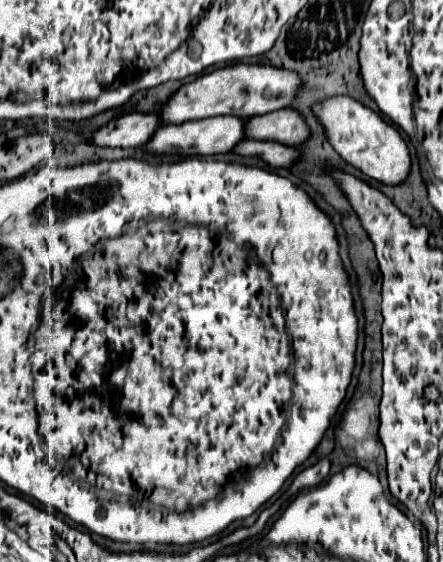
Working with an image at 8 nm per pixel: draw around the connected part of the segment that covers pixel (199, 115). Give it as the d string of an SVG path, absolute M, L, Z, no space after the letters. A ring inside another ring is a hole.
M235 64L235 66L219 68L199 76L195 82L181 86L169 98L169 102L159 110L161 122L183 124L189 120L203 120L203 118L225 116L225 114L239 116L239 118L269 114L285 106L289 108L301 86L303 86L301 76L285 68L273 68L273 66L261 66L261 64Z

